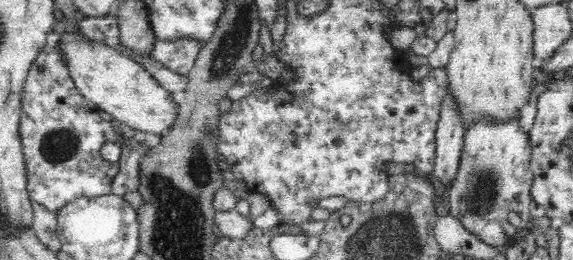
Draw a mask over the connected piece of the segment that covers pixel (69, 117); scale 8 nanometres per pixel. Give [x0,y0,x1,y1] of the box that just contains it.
[19,32,118,211]

